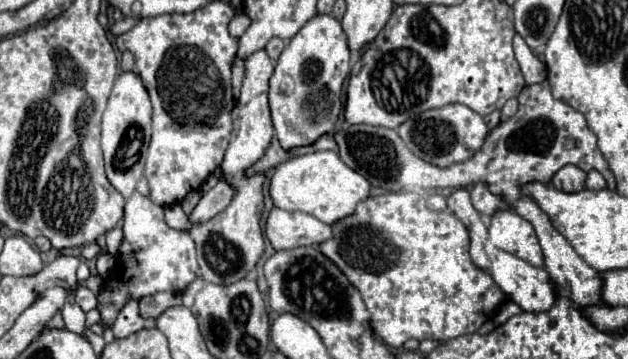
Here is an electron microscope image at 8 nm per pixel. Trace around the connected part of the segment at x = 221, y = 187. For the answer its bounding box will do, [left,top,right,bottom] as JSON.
[189,178,235,224]

